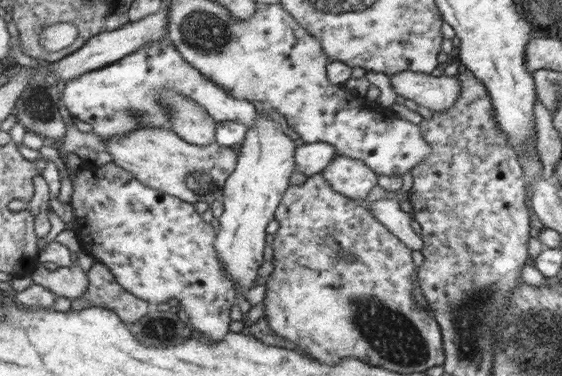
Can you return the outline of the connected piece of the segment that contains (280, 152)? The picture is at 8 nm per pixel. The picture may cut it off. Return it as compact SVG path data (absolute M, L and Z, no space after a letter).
M263 107L261 113L257 113L256 122L252 126L247 127L248 133L245 135L244 142L242 142L242 147L240 147L240 155L237 158L236 167L232 174L229 175L224 181L224 190L221 193L223 211L222 214L217 218L218 219L218 231L216 241L213 243L213 247L217 251L217 255L220 257L221 267L225 268L225 274L230 277L231 282L238 283L242 288L241 293L245 293L252 285L252 281L256 279L256 269L262 265L262 251L264 251L264 227L272 221L272 211L277 211L277 207L280 205L282 198L285 195L285 191L288 189L288 179L290 179L290 173L292 173L292 167L295 167L295 159L292 159L292 153L294 153L294 143L292 143L292 137L288 137L288 133L284 131L281 132L274 127L274 123L268 119L266 111L271 110L270 107Z

